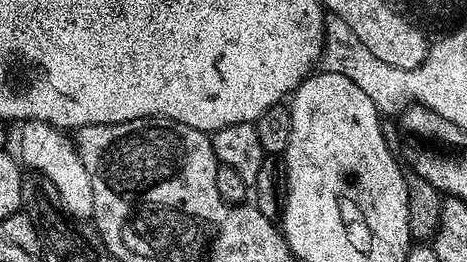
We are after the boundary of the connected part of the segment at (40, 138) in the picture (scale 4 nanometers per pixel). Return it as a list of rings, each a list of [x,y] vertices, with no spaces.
[[[36,120],[24,121],[20,128],[18,159],[28,169],[52,182],[58,190],[58,203],[62,205],[64,213],[73,218],[90,217],[93,208],[93,186],[89,178],[89,170],[85,170],[85,162],[81,162],[79,149],[75,147],[72,137],[62,129]]]

